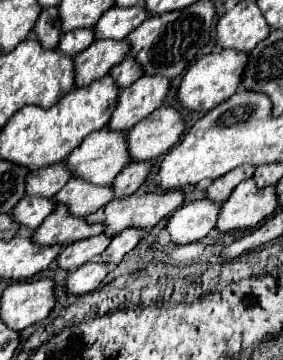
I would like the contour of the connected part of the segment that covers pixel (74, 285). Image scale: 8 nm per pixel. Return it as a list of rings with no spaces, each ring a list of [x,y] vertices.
[[[87,262],[83,266],[79,266],[77,270],[69,272],[67,278],[67,290],[75,296],[93,292],[109,274],[109,268],[105,262]]]

